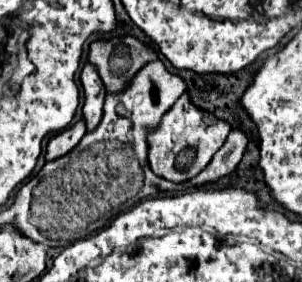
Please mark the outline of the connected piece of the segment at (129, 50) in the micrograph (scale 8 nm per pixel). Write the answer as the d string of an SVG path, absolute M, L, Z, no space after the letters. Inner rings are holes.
M120 37L118 41L96 39L90 45L90 63L98 67L98 73L108 91L116 93L124 89L138 69L154 61L156 53L150 45L136 37Z

